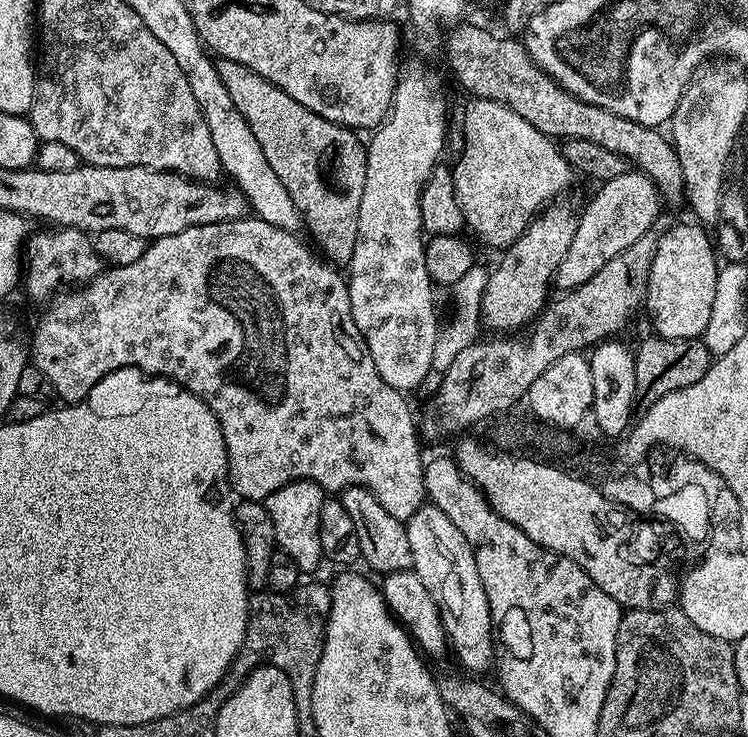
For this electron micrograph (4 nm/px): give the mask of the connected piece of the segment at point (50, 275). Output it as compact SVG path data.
M56 226L51 230L53 232L33 231L26 241L26 271L22 276L22 288L24 284L32 300L51 301L65 286L83 286L102 271L101 258L89 233L72 227Z

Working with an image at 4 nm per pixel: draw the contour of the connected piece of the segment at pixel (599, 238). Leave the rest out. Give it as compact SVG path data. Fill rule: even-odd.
M629 170L601 183L596 197L579 213L576 222L574 242L566 250L566 258L558 266L554 277L555 287L560 290L571 290L590 282L610 258L622 254L642 234L646 234L655 225L656 217L661 215L662 197L656 183L639 170Z

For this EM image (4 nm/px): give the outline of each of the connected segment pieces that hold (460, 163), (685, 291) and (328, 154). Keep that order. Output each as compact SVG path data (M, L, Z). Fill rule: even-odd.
M479 98L469 101L460 116L460 157L451 165L454 194L458 194L458 206L462 206L464 222L470 232L472 228L482 243L503 250L526 231L537 212L544 211L559 197L556 195L571 182L574 169L553 137L542 134L542 130L534 130L534 126L530 126L522 114L514 114L510 106Z
M673 223L665 232L660 233L660 241L654 250L654 262L648 275L646 309L652 315L655 335L662 338L695 340L703 337L706 322L710 322L718 252L713 237L709 233L707 236L704 233L707 231L699 223L691 223Z
M223 58L217 59L215 65L218 78L222 78L226 90L230 90L230 99L234 101L234 106L238 106L250 130L254 130L254 138L258 138L262 146L262 154L266 154L266 162L270 162L274 174L282 178L282 186L286 186L286 194L294 198L294 206L300 212L303 227L305 229L308 227L308 232L312 235L311 243L319 249L325 261L333 265L341 264L341 266L351 264L354 246L358 242L358 210L362 206L362 186L366 178L368 154L365 141L363 139L360 141L356 137L359 135L353 129L343 128L340 124L314 114L314 110L302 106L302 102L294 102L290 94L266 82L262 74L254 74L254 70Z

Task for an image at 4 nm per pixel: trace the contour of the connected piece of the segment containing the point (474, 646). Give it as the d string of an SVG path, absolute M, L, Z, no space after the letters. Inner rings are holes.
M425 502L407 520L406 527L410 538L411 569L422 578L426 590L430 590L430 598L434 598L442 614L451 655L456 655L469 673L484 674L480 672L491 669L494 664L494 629L490 602L482 578L478 578L478 566L470 542L466 542L462 530L458 530L458 526L454 526L454 522L450 522L450 518L431 502Z

